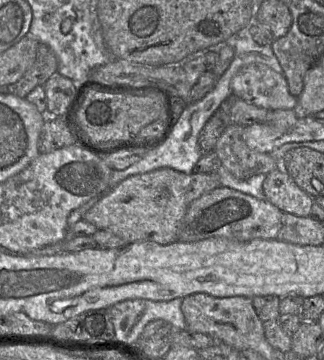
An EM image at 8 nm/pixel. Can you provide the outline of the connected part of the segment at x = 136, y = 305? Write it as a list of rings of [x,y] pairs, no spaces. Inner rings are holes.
[[[183,298],[170,301],[131,299],[118,302],[107,308],[114,326],[115,340],[126,344],[136,344],[144,327],[153,320],[169,322],[175,331],[187,330],[181,310]]]

